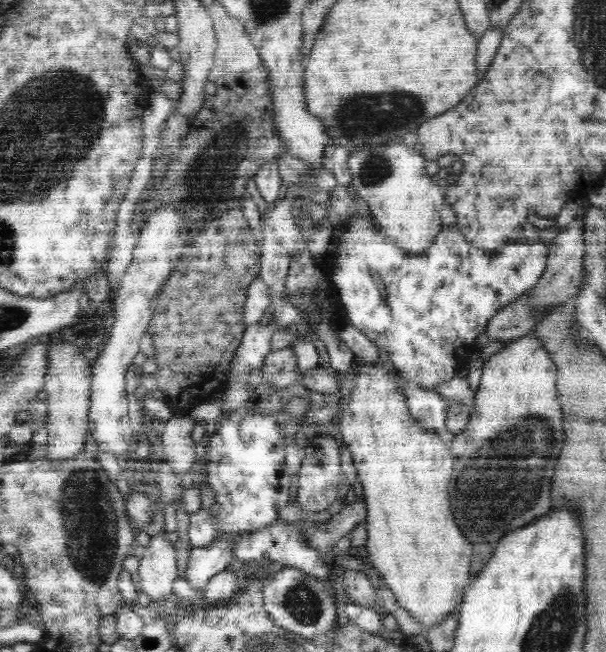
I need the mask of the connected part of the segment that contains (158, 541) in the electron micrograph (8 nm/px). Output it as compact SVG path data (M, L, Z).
M165 530L150 538L137 572L137 588L153 601L161 601L172 593L178 575L178 562L174 545L166 540Z

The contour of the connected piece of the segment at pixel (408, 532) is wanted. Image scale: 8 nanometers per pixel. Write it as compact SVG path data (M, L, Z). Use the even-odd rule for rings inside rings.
M386 358L378 360L378 364L353 361L355 385L346 399L348 408L343 410L339 425L344 446L351 452L364 488L368 533L366 550L370 563L380 573L387 588L395 594L398 604L408 608L412 618L420 624L432 629L461 605L473 564L473 545L468 543L451 511L448 487L454 461L448 438L418 426L411 417L406 397L397 385L397 378L402 374L388 364L390 362Z

